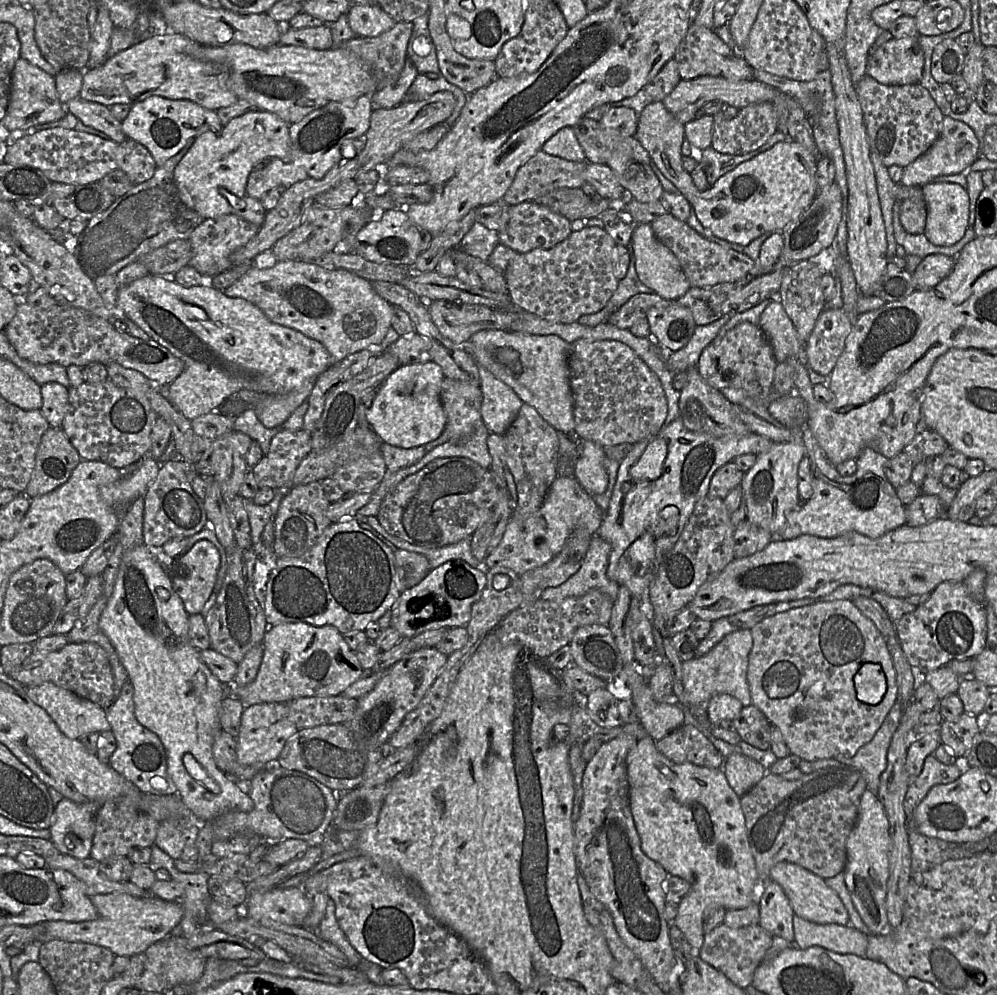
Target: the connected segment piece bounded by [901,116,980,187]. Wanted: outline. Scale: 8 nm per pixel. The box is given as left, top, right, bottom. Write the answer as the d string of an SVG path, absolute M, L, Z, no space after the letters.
M944 116L942 132L926 153L904 168L901 183L907 187L922 187L939 176L962 173L980 156L979 141L967 124Z

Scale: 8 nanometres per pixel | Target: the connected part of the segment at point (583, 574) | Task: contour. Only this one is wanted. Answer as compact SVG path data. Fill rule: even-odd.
M594 535L579 570L564 583L545 588L541 593L541 599L557 601L581 596L597 589L615 602L620 585L607 577L610 550L608 542Z

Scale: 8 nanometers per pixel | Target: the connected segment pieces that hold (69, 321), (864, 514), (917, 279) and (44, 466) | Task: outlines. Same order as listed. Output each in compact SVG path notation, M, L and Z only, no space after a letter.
M19 299L16 314L5 327L4 332L21 358L37 364L58 363L67 368L70 365L84 367L91 362L99 362L103 365L118 363L141 373L158 388L167 388L184 369L183 362L155 340L140 339L128 333L122 333L115 328L112 320L95 316L76 307L56 304L50 309L39 309Z
M808 424L801 426L801 435L810 460L812 496L789 513L784 528L773 539L791 540L801 535L835 538L848 533L877 538L906 524L906 506L885 476L885 464L889 459L865 448L856 458L856 472L844 477L827 460Z
M931 254L922 259L913 273L915 290L926 290L939 284L954 268L956 258Z
M50 427L41 439L36 454L35 467L24 494L30 499L33 499L55 490L67 482L81 460L82 458L71 444L62 428Z

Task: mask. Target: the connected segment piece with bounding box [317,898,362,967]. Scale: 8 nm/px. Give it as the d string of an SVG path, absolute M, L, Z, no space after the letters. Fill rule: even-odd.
M331 898L328 901L324 918L318 927L317 933L322 940L334 944L345 954L349 961L348 967L358 966L362 957L350 944L340 928L335 915L335 904Z

